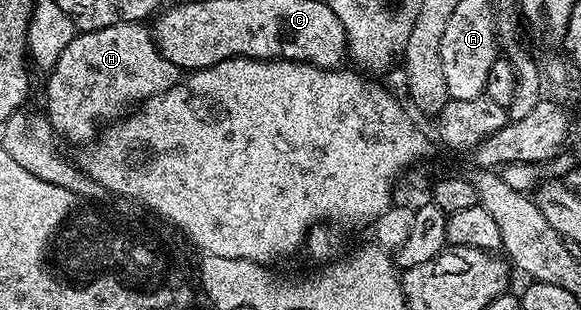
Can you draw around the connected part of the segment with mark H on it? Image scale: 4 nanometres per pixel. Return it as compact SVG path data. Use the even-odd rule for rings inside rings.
M120 22L116 26L104 26L95 32L79 31L72 42L68 42L64 54L60 54L60 62L49 69L47 76L50 77L46 80L45 116L59 137L67 136L72 143L86 146L99 135L98 123L101 120L117 121L127 110L141 106L154 96L166 92L178 83L180 69L168 58L164 58L164 54L160 54L153 31L145 23Z

